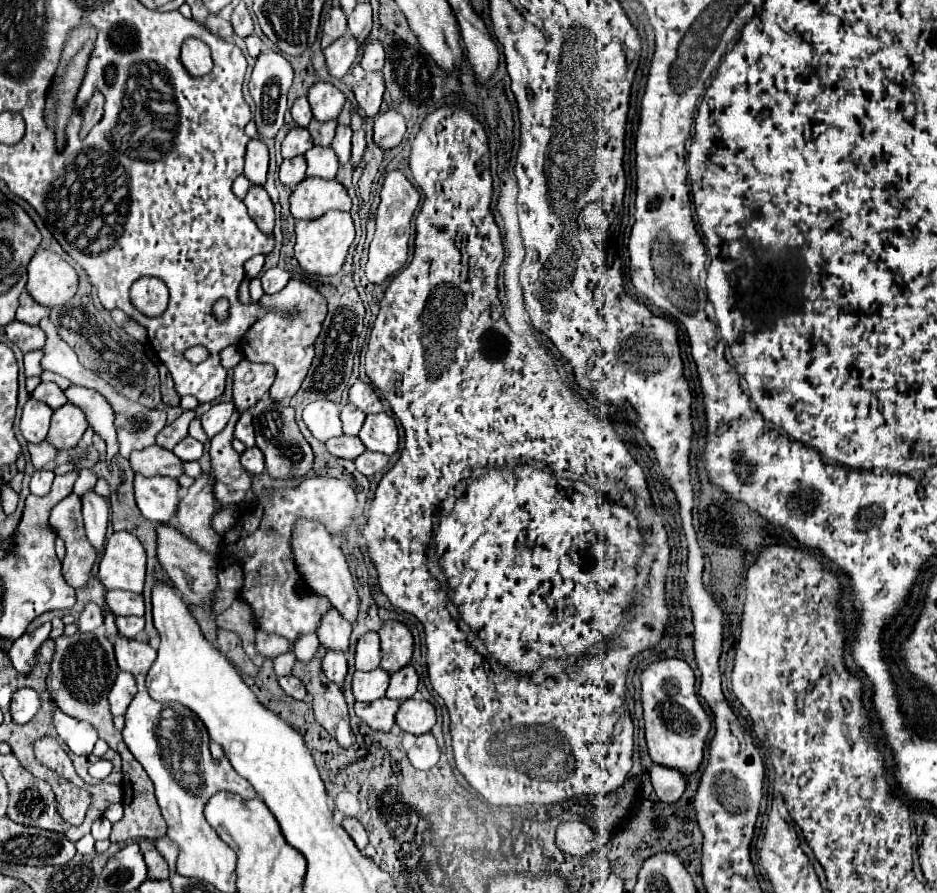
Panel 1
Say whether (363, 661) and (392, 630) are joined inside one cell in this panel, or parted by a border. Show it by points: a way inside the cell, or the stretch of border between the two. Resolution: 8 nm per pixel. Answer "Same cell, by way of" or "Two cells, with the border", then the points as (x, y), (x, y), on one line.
Two cells, with the border (378, 632), (380, 637), (382, 653), (380, 666)

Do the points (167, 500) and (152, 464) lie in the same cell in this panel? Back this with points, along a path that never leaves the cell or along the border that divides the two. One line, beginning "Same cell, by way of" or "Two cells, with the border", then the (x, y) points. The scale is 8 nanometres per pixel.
Two cells, with the border (136, 474), (143, 475), (143, 477), (163, 476), (177, 480)

